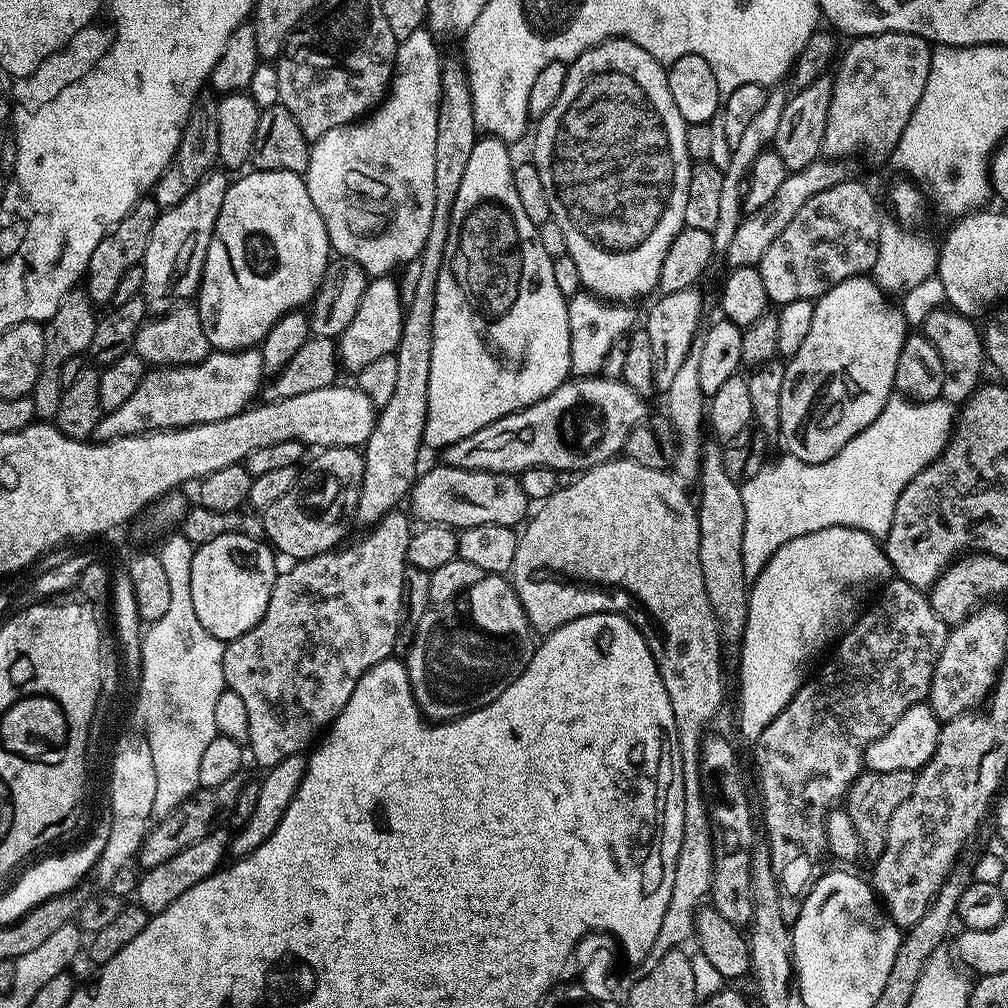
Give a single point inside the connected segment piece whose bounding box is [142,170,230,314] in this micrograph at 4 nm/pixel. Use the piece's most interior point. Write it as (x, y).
(173, 265)

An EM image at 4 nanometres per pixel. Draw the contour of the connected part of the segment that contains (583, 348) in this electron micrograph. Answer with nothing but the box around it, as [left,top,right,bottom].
[567,290,636,377]

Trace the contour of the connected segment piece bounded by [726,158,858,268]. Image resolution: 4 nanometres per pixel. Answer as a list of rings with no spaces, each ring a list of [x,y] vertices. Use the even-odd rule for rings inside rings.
[[[821,158],[810,162],[810,166],[802,170],[789,172],[786,182],[782,182],[781,189],[774,194],[770,202],[766,202],[766,206],[762,206],[762,210],[747,213],[741,219],[726,250],[729,265],[732,268],[750,268],[759,265],[762,254],[770,250],[770,242],[774,242],[774,238],[778,238],[778,234],[782,234],[782,230],[790,226],[794,214],[798,214],[798,210],[802,210],[802,206],[806,206],[806,202],[810,202],[814,194],[830,190],[830,186],[838,186],[847,180],[857,179],[856,162],[852,158]]]

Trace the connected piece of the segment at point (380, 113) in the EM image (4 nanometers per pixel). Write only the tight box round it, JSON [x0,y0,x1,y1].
[306,30,442,278]

